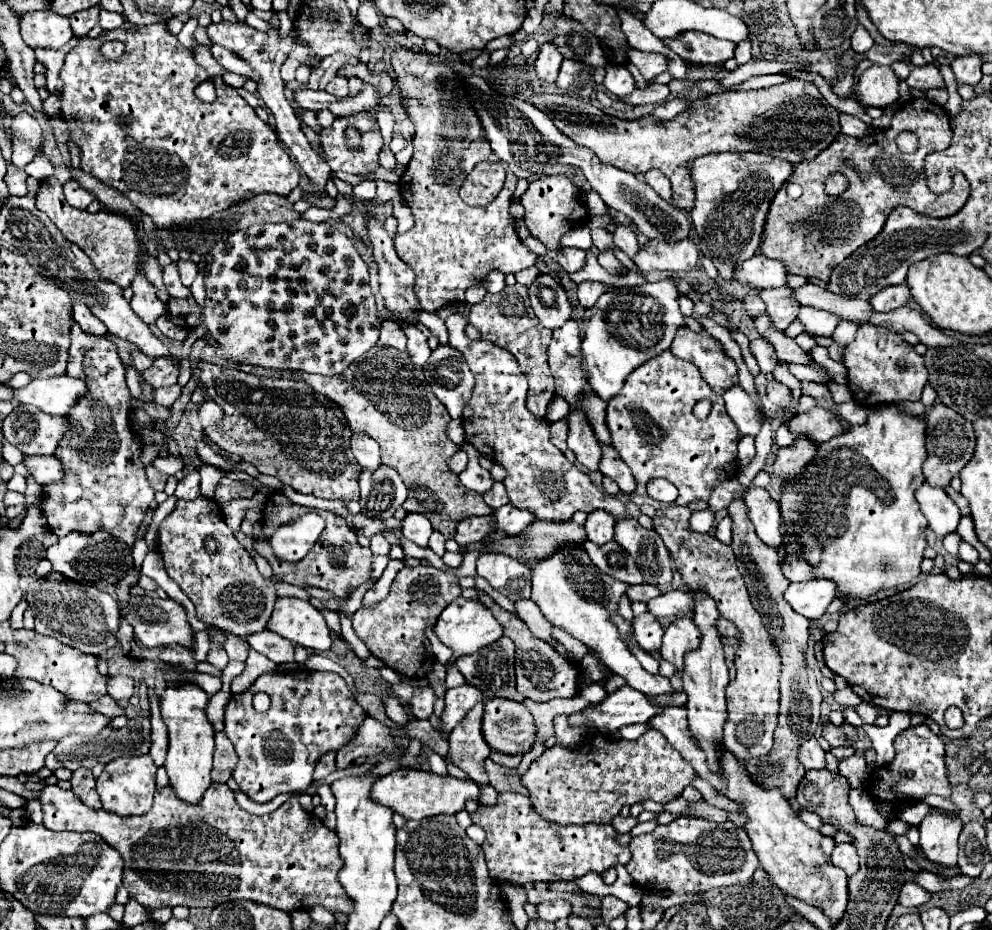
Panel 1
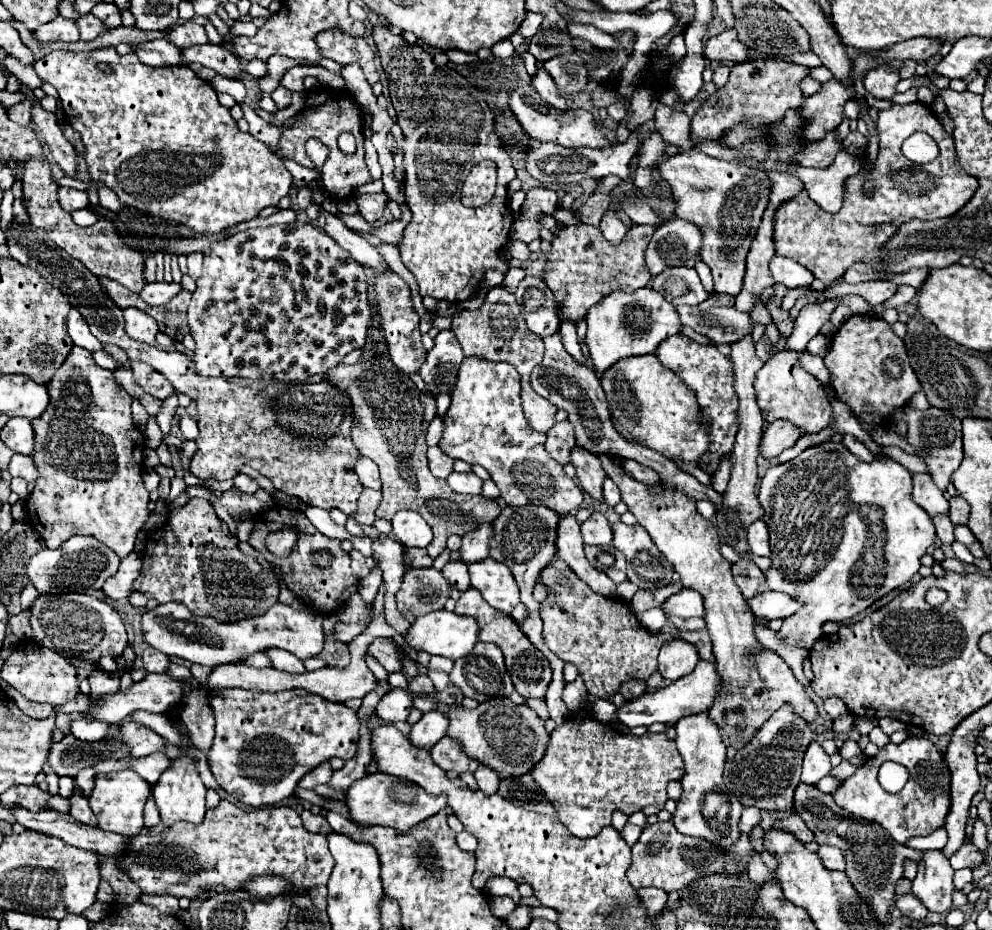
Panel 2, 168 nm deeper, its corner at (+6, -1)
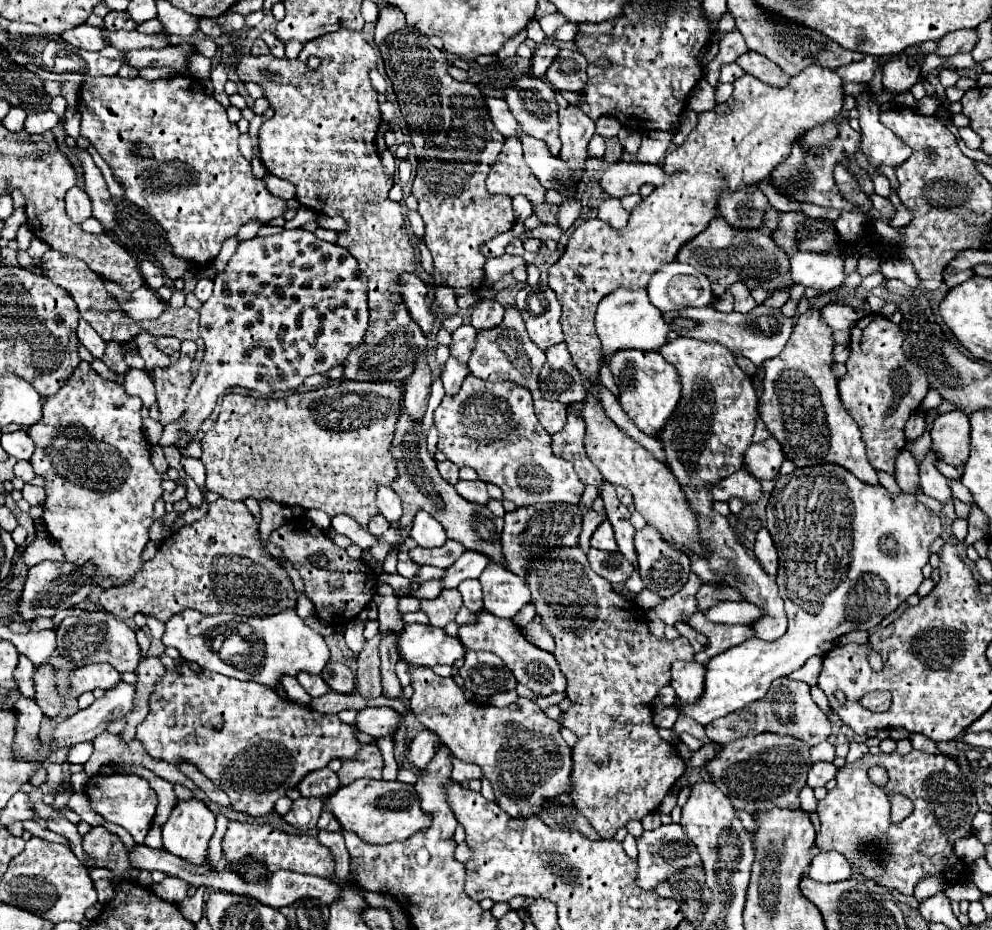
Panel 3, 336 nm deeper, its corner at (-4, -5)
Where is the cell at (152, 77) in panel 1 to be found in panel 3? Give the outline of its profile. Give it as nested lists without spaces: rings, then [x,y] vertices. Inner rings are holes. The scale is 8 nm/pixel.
[[[175,75],[171,79],[147,81],[141,77],[125,79],[113,77],[87,77],[81,83],[81,137],[97,149],[97,153],[111,167],[115,181],[123,187],[125,197],[137,207],[151,213],[167,231],[173,255],[191,259],[197,265],[211,263],[227,237],[233,237],[241,225],[251,219],[269,223],[285,215],[287,201],[275,197],[263,183],[253,177],[251,163],[239,151],[239,129],[227,119],[225,107],[207,95],[201,81],[193,75]],[[135,145],[149,145],[153,157],[135,153]]]

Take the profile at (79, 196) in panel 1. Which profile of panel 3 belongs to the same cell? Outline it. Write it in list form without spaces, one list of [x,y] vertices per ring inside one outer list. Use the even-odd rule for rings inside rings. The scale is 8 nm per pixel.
[[[71,187],[65,195],[65,205],[67,205],[67,215],[73,223],[81,223],[87,217],[91,217],[91,199],[87,193],[79,187]]]

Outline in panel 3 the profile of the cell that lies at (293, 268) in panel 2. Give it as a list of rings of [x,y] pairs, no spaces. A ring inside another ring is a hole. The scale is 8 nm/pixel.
[[[285,229],[279,235],[241,241],[227,267],[215,277],[213,295],[201,307],[199,329],[205,341],[205,355],[187,393],[185,435],[175,445],[183,449],[191,441],[225,389],[243,387],[261,395],[297,389],[307,377],[341,365],[351,349],[363,343],[367,325],[367,277],[359,271],[359,263],[355,263],[355,257],[347,249],[327,243],[305,229]]]

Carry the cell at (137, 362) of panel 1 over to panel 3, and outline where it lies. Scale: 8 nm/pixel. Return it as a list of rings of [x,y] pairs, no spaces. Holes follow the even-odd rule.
[[[107,343],[107,349],[105,349],[105,355],[101,361],[115,373],[125,373],[129,369],[129,365],[123,361],[121,345],[115,345],[115,343]]]

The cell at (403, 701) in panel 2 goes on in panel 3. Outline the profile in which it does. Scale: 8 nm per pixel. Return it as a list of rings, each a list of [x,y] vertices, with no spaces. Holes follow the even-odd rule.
[[[365,707],[357,715],[357,729],[371,735],[371,737],[385,737],[393,735],[399,727],[401,715],[391,707]]]

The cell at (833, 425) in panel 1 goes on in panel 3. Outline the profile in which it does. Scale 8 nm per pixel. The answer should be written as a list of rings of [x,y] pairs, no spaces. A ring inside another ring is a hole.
[[[769,437],[763,443],[753,443],[747,449],[745,457],[743,457],[745,467],[757,479],[773,479],[773,477],[777,477],[779,467],[781,467],[783,461],[785,461],[783,447],[779,445],[779,441],[775,441],[775,437]]]

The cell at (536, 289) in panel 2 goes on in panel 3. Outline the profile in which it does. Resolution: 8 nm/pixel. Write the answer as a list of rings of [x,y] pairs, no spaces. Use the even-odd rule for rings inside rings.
[[[525,285],[515,297],[515,305],[523,315],[525,327],[533,343],[537,343],[541,349],[547,349],[563,341],[563,331],[559,323],[561,305],[553,289],[543,285]]]

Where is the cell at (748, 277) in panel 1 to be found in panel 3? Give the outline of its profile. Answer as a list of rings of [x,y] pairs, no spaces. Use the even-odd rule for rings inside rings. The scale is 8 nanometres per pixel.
[[[795,251],[791,255],[791,277],[803,287],[831,291],[845,281],[843,261],[845,255],[841,251],[835,251],[831,255]]]

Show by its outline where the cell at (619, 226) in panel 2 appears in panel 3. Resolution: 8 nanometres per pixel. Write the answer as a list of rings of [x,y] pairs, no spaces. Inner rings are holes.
[[[605,199],[599,205],[599,215],[601,221],[605,221],[607,225],[611,225],[615,231],[623,231],[623,227],[629,221],[629,213],[621,207],[619,199]]]

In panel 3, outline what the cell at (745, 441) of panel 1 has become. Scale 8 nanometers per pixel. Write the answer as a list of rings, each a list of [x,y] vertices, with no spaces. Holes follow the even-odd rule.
[[[765,527],[757,533],[757,541],[755,541],[755,549],[753,551],[755,551],[755,557],[761,561],[763,569],[769,575],[775,575],[777,573],[777,551],[775,551],[771,535],[767,533]]]

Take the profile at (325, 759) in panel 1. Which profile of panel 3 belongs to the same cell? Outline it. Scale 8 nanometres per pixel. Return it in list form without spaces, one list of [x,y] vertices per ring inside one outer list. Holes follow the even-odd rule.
[[[323,767],[315,773],[309,773],[297,789],[303,797],[327,797],[329,793],[335,793],[335,789],[339,787],[341,783],[337,779],[337,773],[333,773],[329,767]]]

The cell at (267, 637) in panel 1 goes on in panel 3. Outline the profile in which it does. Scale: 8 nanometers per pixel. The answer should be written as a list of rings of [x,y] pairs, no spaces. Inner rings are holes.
[[[299,673],[297,681],[299,681],[299,685],[301,685],[311,697],[319,697],[319,695],[325,695],[325,693],[329,691],[329,685],[325,685],[325,681],[321,679],[321,675]]]

